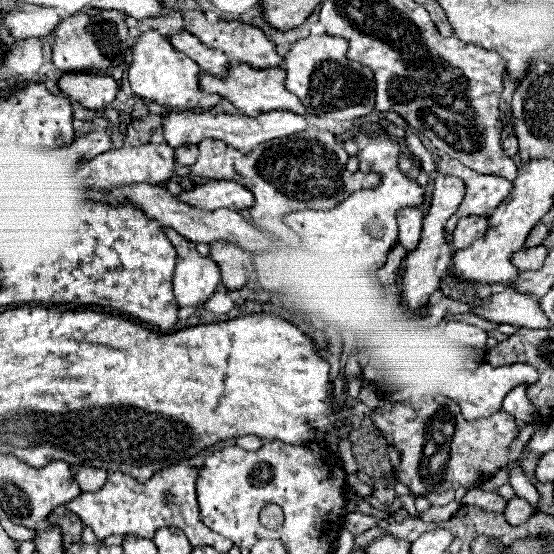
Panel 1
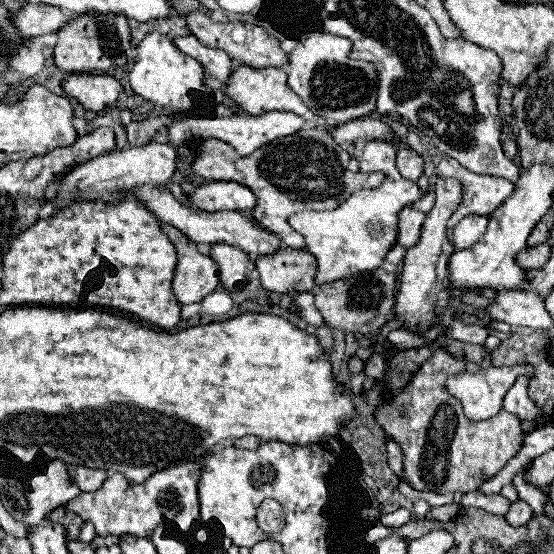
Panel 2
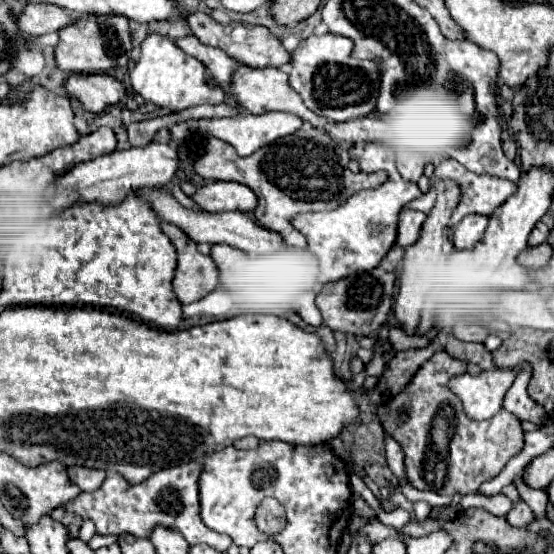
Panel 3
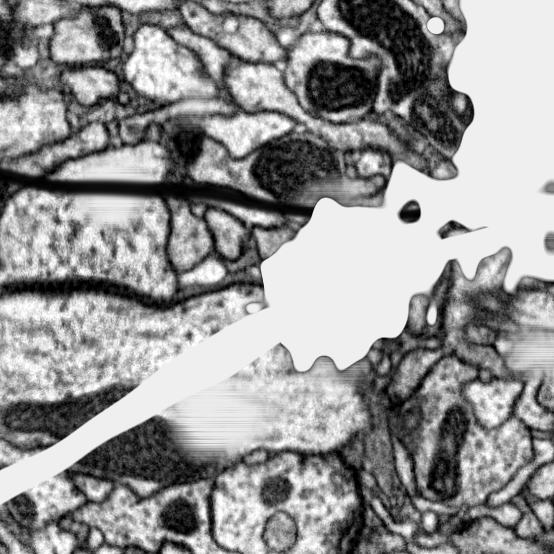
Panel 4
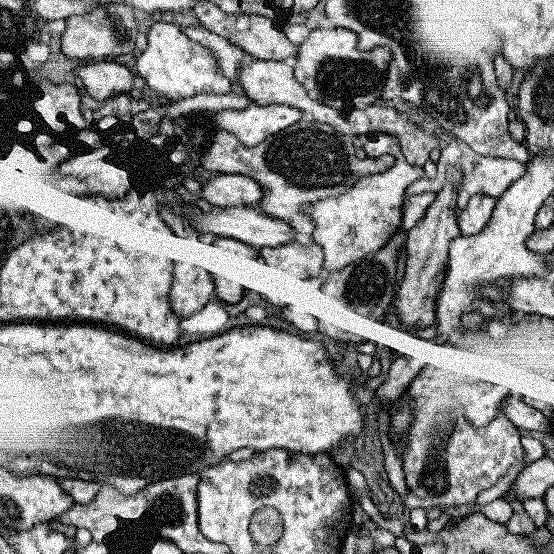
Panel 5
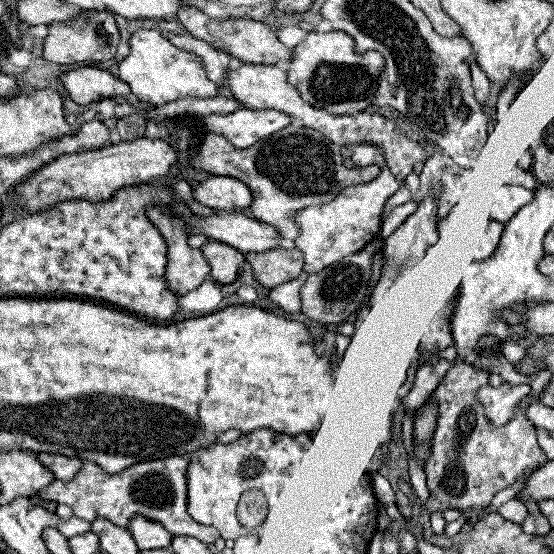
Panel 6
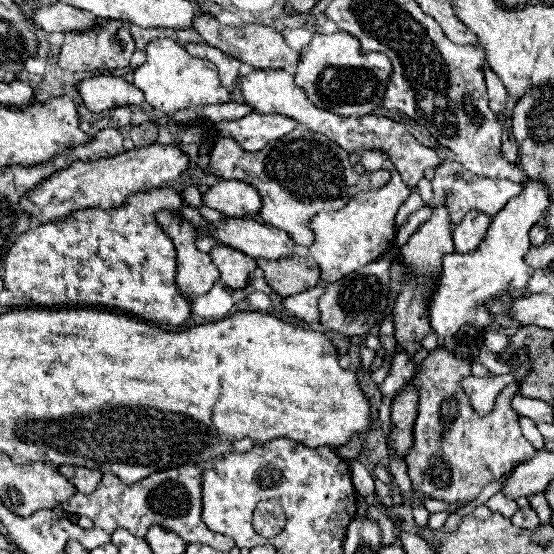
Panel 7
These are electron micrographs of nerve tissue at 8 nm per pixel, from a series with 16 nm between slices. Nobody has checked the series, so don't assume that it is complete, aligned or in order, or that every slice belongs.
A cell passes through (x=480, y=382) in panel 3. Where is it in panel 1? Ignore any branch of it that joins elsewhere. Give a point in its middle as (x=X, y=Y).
(x=480, y=393)

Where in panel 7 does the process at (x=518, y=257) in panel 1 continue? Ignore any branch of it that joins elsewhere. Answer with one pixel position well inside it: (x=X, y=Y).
(x=541, y=257)

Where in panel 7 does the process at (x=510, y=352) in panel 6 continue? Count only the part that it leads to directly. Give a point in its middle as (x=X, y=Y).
(x=496, y=342)

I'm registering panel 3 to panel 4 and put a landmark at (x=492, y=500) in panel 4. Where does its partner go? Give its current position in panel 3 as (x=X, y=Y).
(x=484, y=490)

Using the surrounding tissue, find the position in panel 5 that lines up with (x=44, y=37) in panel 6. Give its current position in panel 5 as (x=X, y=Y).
(x=63, y=32)

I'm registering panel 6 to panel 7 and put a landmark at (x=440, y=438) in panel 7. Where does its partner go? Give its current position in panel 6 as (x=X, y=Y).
(x=457, y=448)

